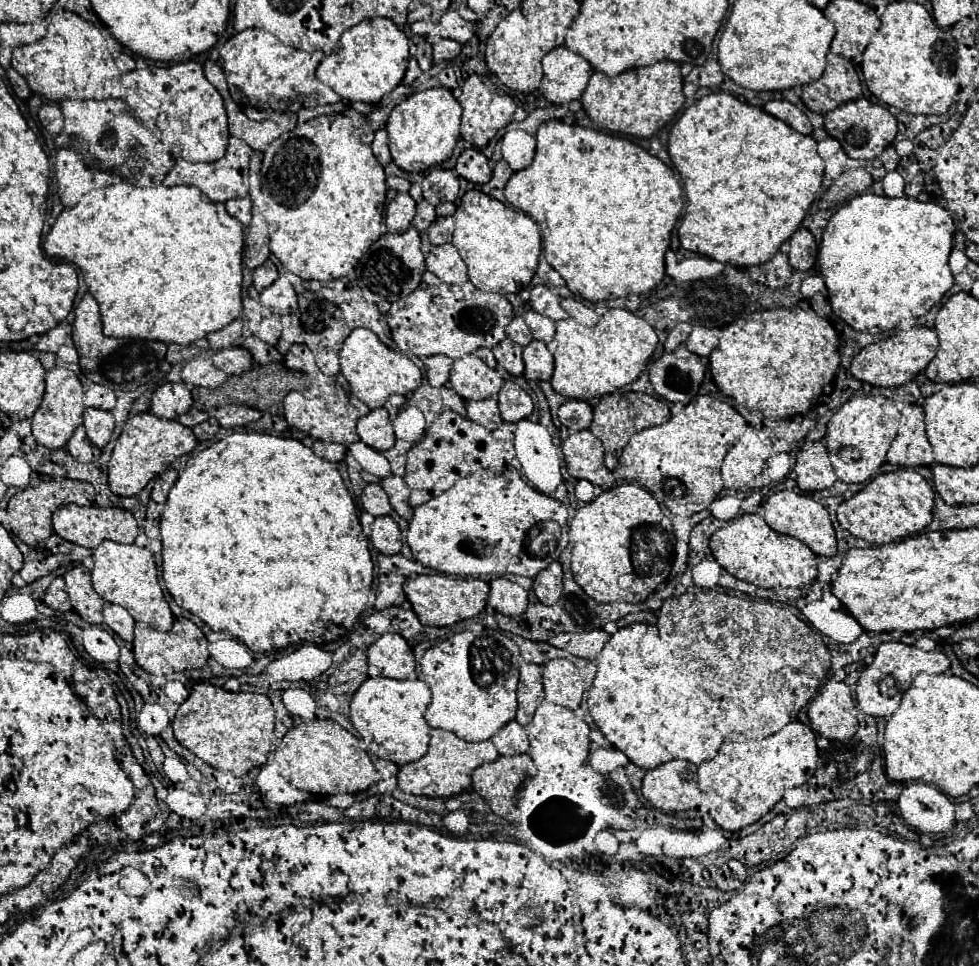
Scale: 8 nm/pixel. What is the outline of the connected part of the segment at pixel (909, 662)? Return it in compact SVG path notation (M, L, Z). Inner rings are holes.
M887 641L879 645L879 649L873 655L873 663L861 673L861 679L857 681L857 687L855 687L855 697L861 709L869 717L889 717L901 705L901 697L909 689L917 673L941 675L947 669L949 669L949 661L943 653L923 651L899 641Z

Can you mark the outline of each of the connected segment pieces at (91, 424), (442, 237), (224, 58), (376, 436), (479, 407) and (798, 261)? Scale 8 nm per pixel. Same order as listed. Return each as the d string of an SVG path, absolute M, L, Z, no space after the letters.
M85 409L85 429L87 429L87 437L97 445L103 447L109 439L111 439L111 431L113 431L113 417L109 411L103 409Z
M437 217L433 221L433 225L427 231L429 239L433 245L441 245L445 241L451 241L453 237L453 229L455 229L455 221L453 217Z
M251 27L235 33L225 45L219 49L219 65L223 67L233 99L245 107L253 105L259 109L291 109L299 107L317 107L325 103L337 103L341 97L323 81L315 77L317 63L321 61L321 51L301 51L281 43L275 35L265 29Z
M385 407L371 409L367 415L357 419L357 433L361 441L377 451L387 451L395 443L393 425Z
M485 397L479 401L467 401L467 417L475 421L477 425L493 431L495 427L501 425L501 415L499 415L499 403L493 397Z
M805 227L797 229L797 233L791 237L791 251L789 251L789 261L797 271L807 271L815 265L817 261L817 241L813 233Z

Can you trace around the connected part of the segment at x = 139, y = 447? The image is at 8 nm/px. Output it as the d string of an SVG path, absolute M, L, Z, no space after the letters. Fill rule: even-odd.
M135 413L125 423L109 461L109 487L115 495L131 497L155 480L167 468L173 467L176 459L189 453L195 445L193 433L173 419L157 417L155 413Z

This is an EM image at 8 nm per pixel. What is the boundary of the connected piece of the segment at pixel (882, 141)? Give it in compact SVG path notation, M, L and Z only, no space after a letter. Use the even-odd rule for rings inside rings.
M855 97L853 101L843 101L837 109L825 115L825 131L833 137L843 153L851 159L873 159L877 157L889 143L893 143L898 132L898 120L890 107L882 103L873 103L865 97Z

